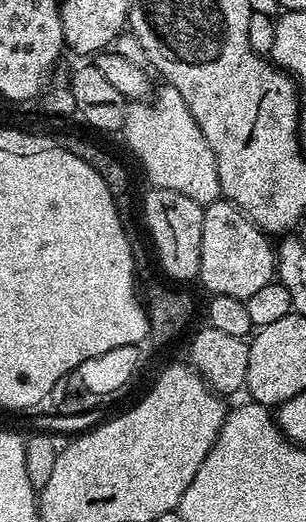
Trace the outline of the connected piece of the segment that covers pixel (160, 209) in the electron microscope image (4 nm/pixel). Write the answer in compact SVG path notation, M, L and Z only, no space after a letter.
M151 188L149 192L146 201L141 202L141 207L157 264L158 261L162 264L161 272L169 280L175 283L193 282L200 271L200 243L204 235L203 206L188 199L188 195L180 195L180 191Z

